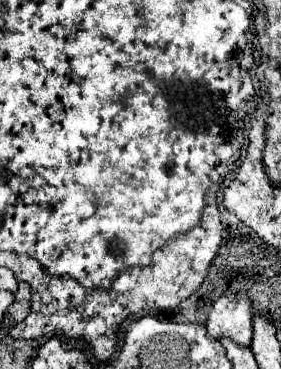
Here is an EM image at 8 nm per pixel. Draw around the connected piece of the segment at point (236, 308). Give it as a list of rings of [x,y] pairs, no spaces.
[[[223,295],[211,307],[207,319],[207,335],[211,339],[229,337],[237,345],[251,345],[253,321],[247,295]]]

